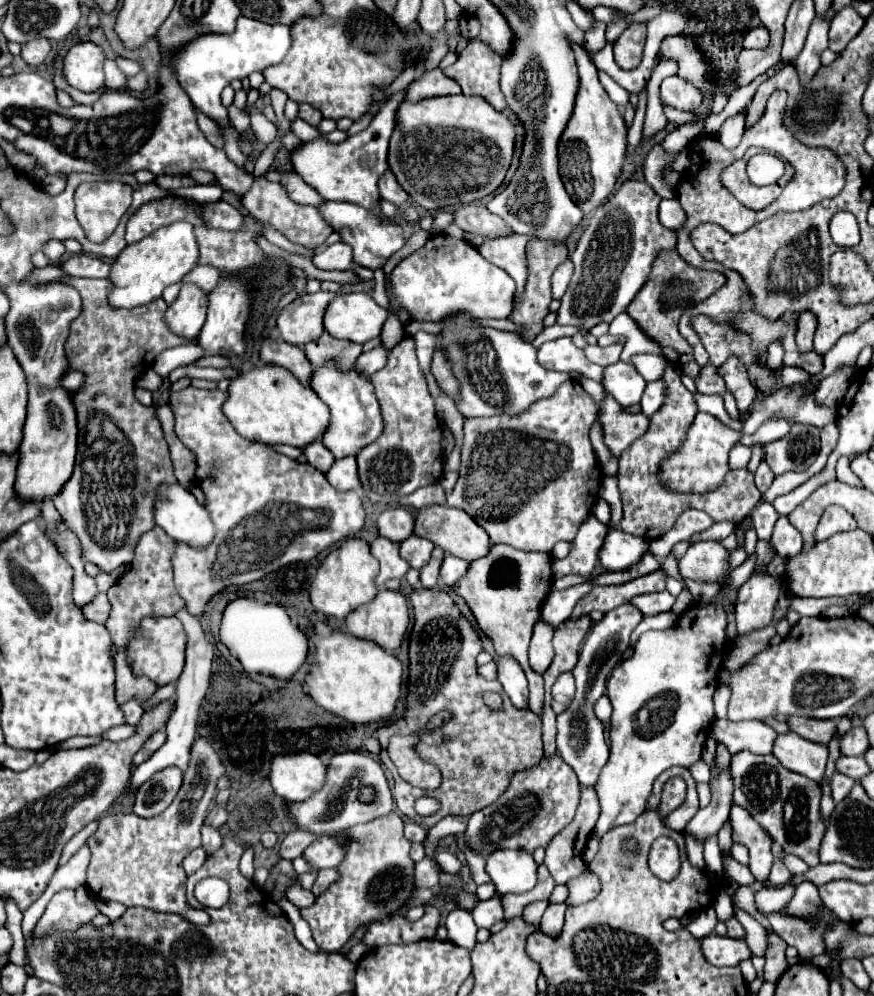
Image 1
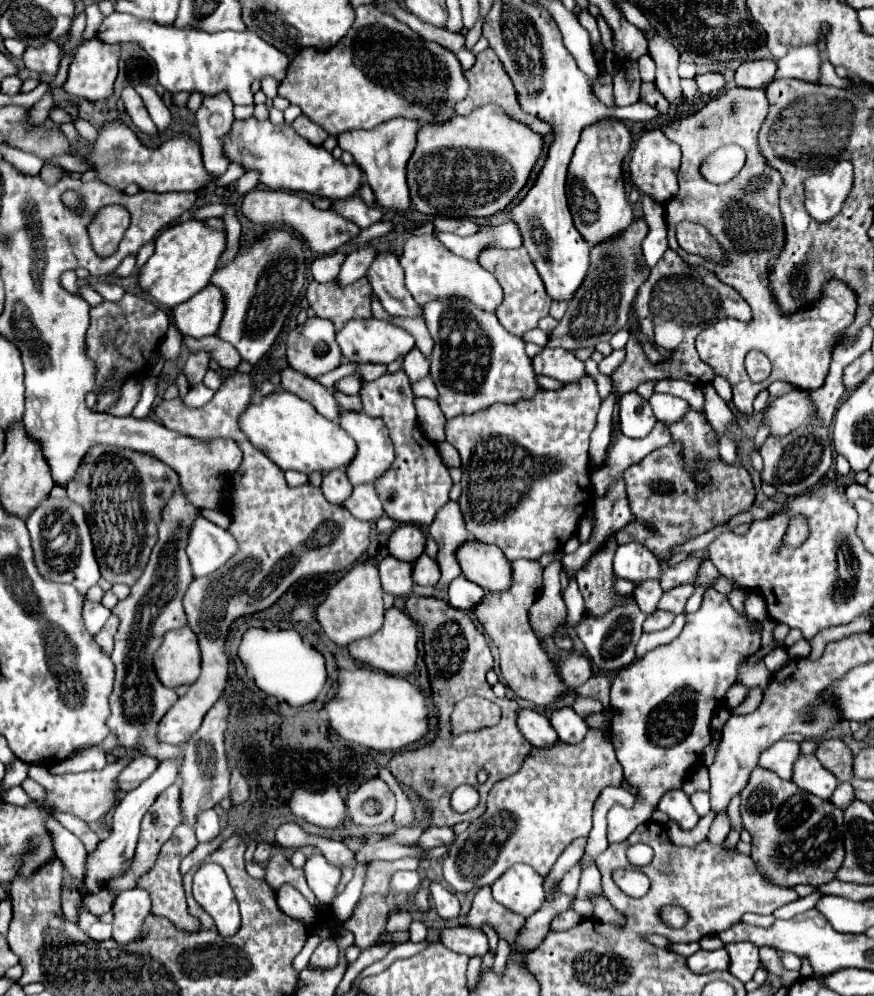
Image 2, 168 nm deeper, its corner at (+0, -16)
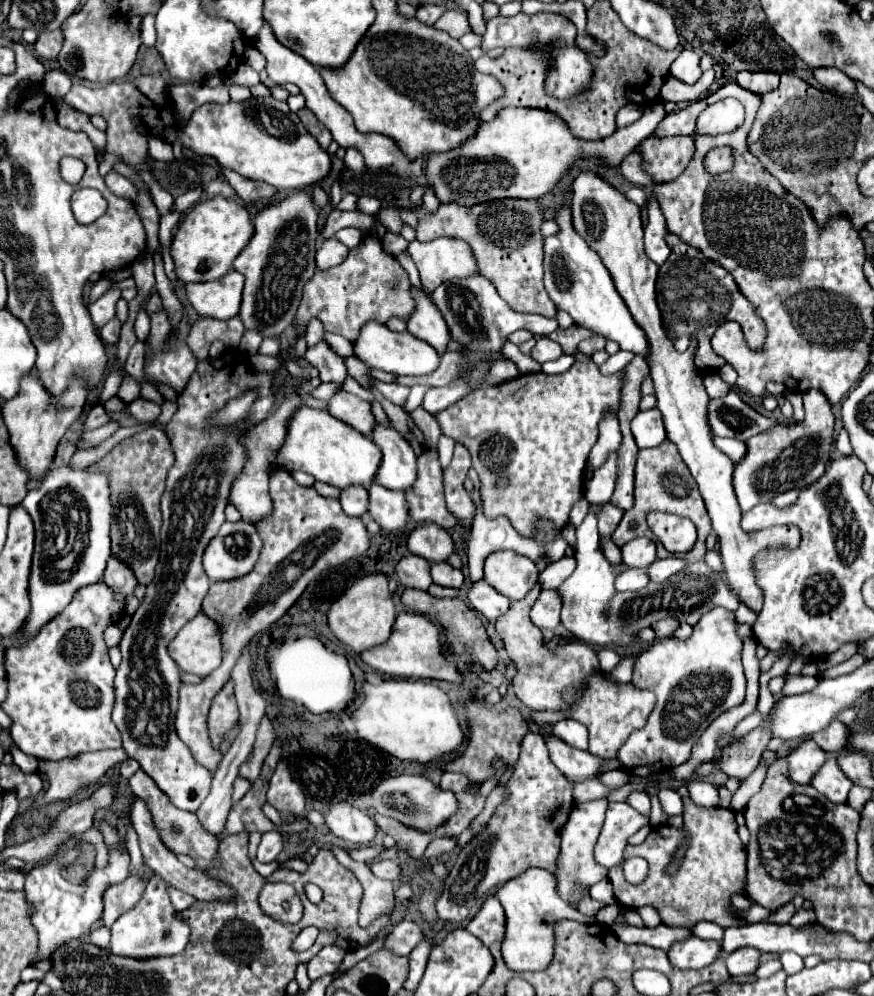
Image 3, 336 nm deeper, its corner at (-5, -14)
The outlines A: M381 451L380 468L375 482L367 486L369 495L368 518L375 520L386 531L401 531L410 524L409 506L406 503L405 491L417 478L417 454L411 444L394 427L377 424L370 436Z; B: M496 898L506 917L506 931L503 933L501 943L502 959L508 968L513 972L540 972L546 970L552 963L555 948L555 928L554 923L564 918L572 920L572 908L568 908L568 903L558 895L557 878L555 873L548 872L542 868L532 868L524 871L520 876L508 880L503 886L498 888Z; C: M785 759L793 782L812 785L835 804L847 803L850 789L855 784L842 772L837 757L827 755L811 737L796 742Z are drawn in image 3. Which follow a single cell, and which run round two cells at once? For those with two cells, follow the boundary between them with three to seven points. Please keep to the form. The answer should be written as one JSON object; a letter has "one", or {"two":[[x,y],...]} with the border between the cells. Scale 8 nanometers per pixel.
{"A":{"two":[[375,482],[390,489],[404,492]]},"B":"one","C":{"two":[[827,755],[811,779],[811,784]]}}

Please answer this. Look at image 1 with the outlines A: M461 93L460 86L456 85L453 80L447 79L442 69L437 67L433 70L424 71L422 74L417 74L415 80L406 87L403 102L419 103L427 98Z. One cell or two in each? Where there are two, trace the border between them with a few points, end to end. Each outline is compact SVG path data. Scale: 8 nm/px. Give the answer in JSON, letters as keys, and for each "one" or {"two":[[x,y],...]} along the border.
{"A":"one"}

